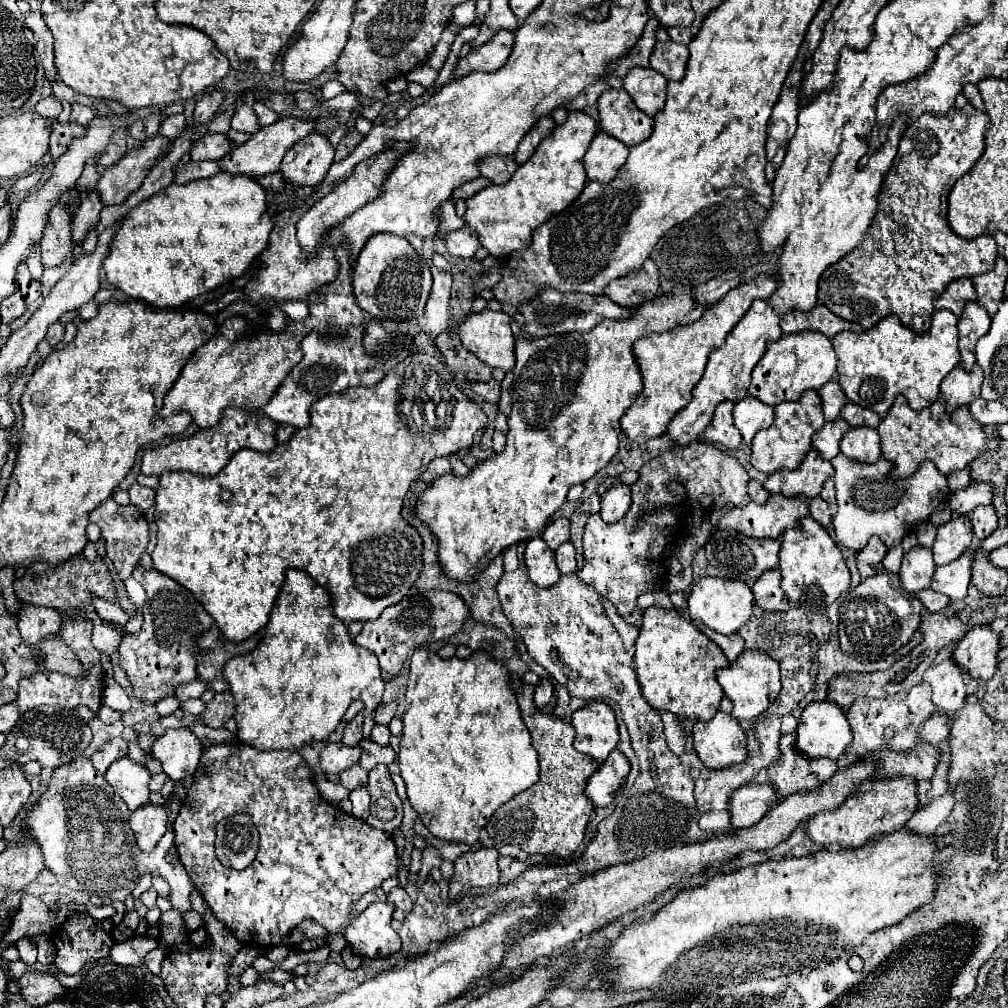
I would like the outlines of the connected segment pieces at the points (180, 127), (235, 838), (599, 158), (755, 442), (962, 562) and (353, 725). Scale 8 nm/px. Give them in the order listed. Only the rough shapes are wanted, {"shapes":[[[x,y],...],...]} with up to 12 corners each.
{"shapes":[[[170,115],[160,125],[160,135],[180,137],[186,129],[184,115]],[[250,815],[216,825],[216,857],[246,869],[258,851]],[[598,131],[584,167],[590,181],[610,183],[628,147]],[[816,391],[774,407],[752,439],[762,473],[796,469],[826,423]],[[972,553],[936,567],[930,589],[964,599]],[[362,713],[344,729],[342,743],[356,747],[362,741]]]}

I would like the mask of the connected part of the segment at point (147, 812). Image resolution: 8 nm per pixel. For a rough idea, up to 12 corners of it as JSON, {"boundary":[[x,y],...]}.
{"boundary":[[152,803],[132,813],[142,853],[166,833],[166,809]]}

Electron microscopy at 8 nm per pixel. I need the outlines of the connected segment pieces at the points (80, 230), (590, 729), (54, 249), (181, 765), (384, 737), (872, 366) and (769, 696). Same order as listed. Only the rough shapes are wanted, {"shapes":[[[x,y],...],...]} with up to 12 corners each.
{"shapes":[[[92,191],[72,217],[72,243],[98,225],[102,203]],[[602,701],[574,711],[574,747],[606,761],[620,741]],[[64,205],[50,211],[40,247],[44,267],[74,259],[70,215]],[[168,729],[150,747],[172,781],[196,771],[200,739]],[[374,725],[372,741],[388,745],[390,731],[386,725]],[[888,315],[832,339],[846,397],[888,413],[938,399],[960,363],[956,315],[916,335]],[[742,651],[716,671],[738,721],[758,717],[780,693],[770,655]]]}

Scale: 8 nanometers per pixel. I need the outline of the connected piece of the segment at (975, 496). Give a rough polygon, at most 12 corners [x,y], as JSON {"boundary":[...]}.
{"boundary":[[972,481],[950,495],[950,509],[968,515],[992,503],[992,485]]}

